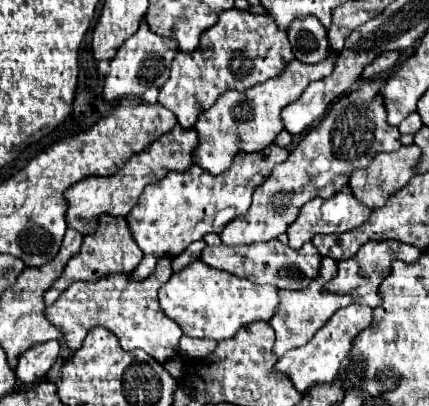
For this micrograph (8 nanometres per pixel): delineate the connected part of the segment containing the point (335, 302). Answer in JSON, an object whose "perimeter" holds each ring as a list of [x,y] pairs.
{"perimeter":[[[324,257],[318,277],[316,277],[306,289],[300,289],[300,291],[284,291],[284,289],[280,289],[280,291],[278,291],[278,295],[280,295],[280,307],[278,307],[276,315],[272,317],[272,321],[270,321],[272,329],[276,331],[273,351],[278,359],[281,359],[289,350],[284,341],[294,341],[294,347],[306,345],[306,343],[310,341],[310,337],[314,337],[314,333],[316,333],[340,307],[346,307],[346,305],[350,305],[350,303],[354,301],[350,295],[334,295],[334,293],[326,293],[326,295],[324,295],[324,293],[322,293],[322,285],[324,285],[326,281],[330,281],[334,275],[336,275],[336,263],[334,263],[330,257]]]}

